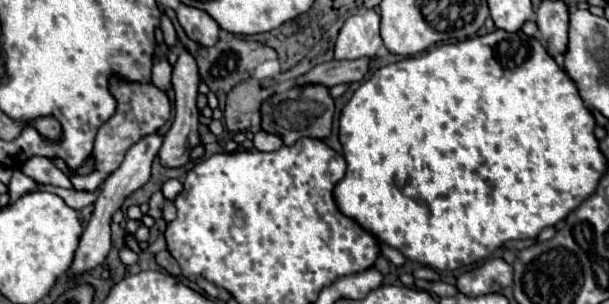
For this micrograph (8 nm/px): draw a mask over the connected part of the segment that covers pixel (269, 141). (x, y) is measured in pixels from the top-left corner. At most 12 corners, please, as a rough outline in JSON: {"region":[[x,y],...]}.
{"region":[[264,130],[254,134],[254,146],[262,152],[282,148],[282,138]]}

